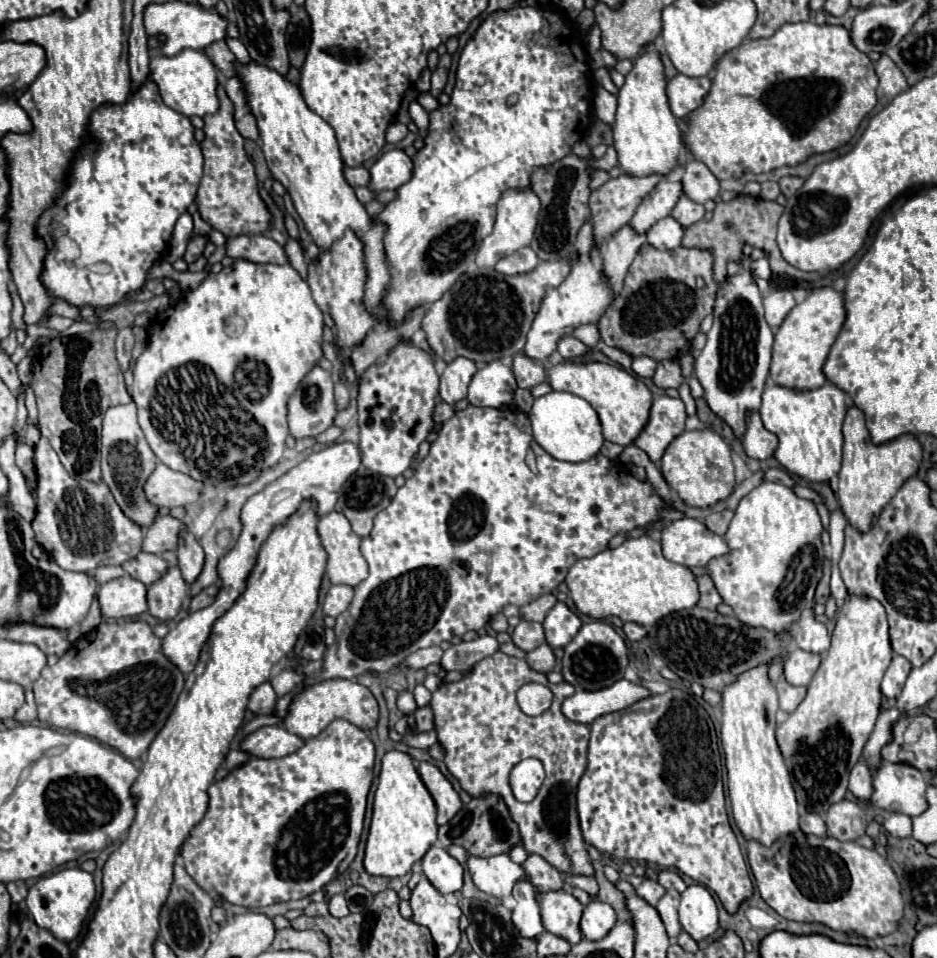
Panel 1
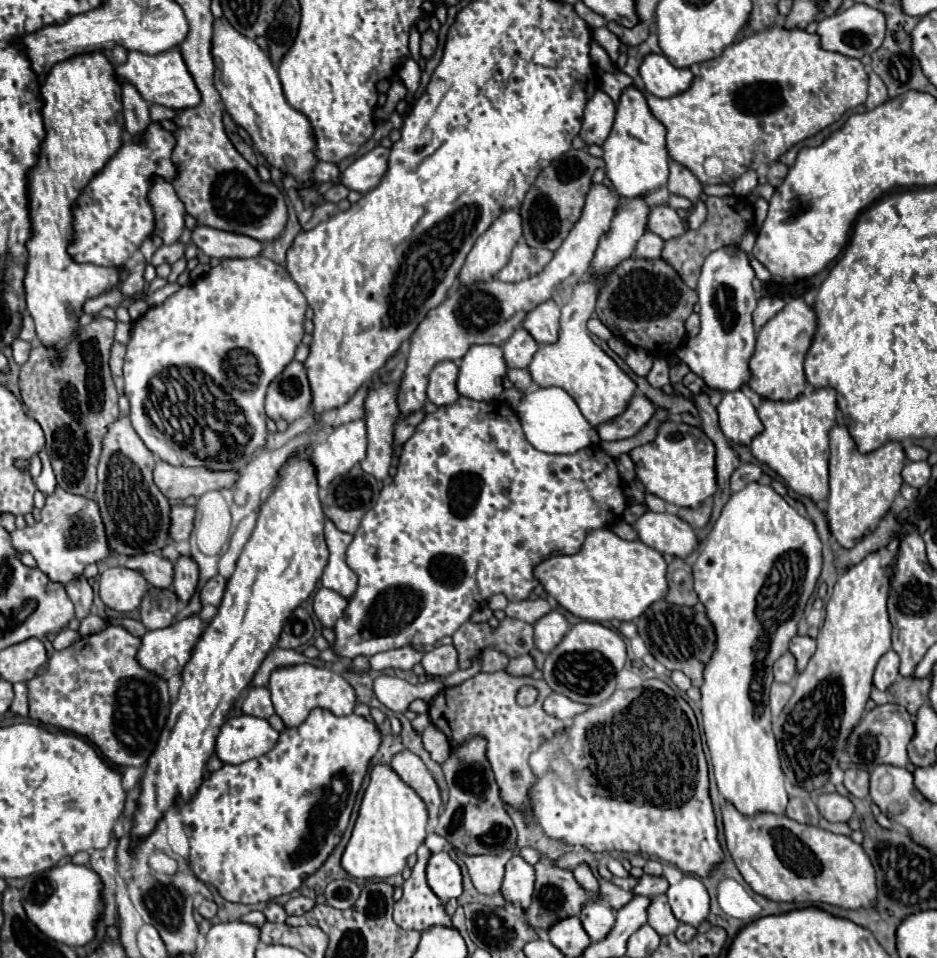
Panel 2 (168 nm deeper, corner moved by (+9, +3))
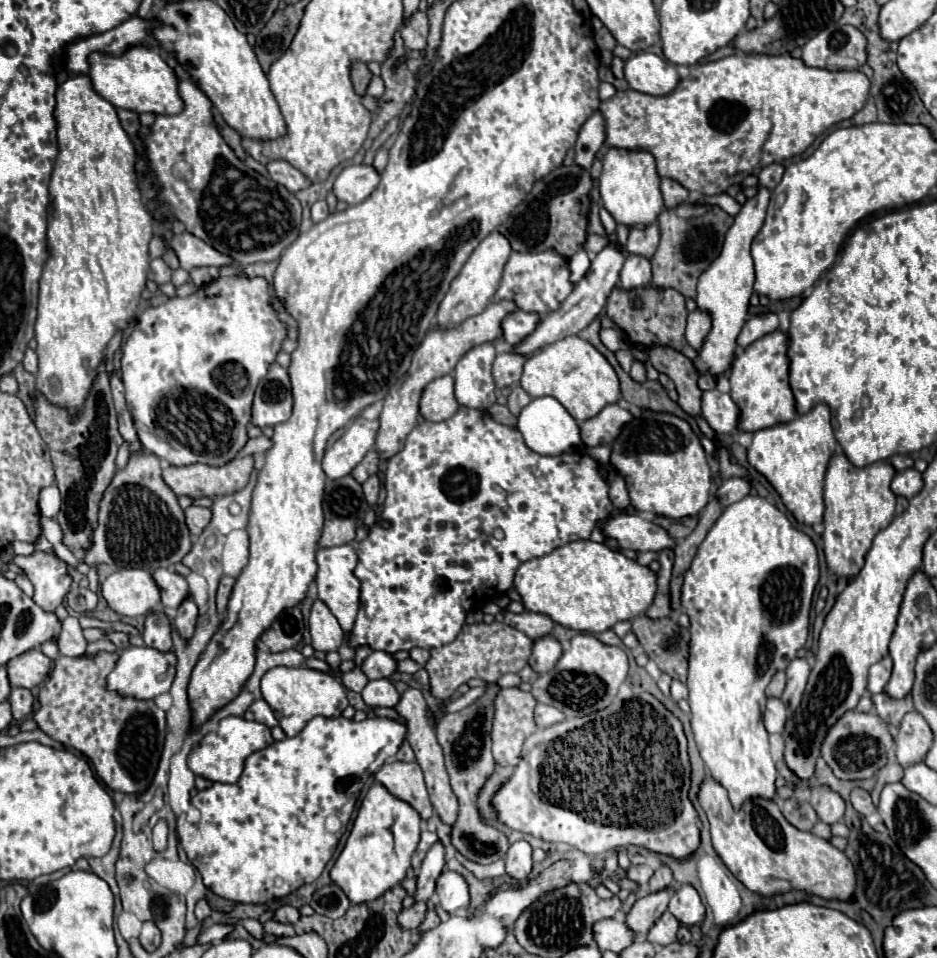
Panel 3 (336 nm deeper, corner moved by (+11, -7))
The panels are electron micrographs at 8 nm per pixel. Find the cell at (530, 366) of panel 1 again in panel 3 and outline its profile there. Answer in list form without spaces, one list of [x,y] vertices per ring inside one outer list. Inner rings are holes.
[[[512,387],[512,393],[508,397],[508,409],[512,411],[512,415],[518,415],[522,411],[522,407],[526,407],[530,403],[530,395],[520,387]]]

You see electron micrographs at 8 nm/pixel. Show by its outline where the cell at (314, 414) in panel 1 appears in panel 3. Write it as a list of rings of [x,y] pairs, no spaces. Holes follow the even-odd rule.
[[[274,363],[268,375],[260,381],[252,405],[252,425],[276,427],[290,419],[294,397],[290,391],[290,375],[278,363]]]

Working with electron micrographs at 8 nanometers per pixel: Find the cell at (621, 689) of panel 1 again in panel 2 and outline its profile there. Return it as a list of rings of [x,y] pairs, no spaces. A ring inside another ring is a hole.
[[[550,693],[550,695],[546,697],[546,701],[544,701],[542,707],[544,707],[544,711],[546,711],[548,715],[554,715],[554,717],[566,721],[566,723],[568,723],[576,713],[582,713],[584,709],[588,709],[586,705],[568,701],[568,697],[564,697],[564,695],[560,695],[560,693]]]

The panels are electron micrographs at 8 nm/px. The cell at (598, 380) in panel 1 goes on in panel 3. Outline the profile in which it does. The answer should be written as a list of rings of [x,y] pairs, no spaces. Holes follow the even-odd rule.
[[[570,335],[558,343],[546,345],[528,357],[520,385],[532,399],[544,395],[558,399],[578,423],[592,419],[598,415],[598,411],[602,411],[602,407],[616,403],[622,397],[620,381],[612,365],[598,349],[578,335]]]

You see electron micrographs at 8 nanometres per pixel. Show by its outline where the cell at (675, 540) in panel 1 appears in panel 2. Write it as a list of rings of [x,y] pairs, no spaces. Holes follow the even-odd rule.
[[[646,511],[632,527],[636,529],[640,541],[660,553],[686,559],[698,549],[696,531],[676,515]]]

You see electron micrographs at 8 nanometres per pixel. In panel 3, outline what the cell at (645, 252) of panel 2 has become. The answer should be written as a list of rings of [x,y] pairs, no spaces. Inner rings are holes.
[[[630,255],[626,257],[624,269],[620,271],[620,287],[632,289],[638,285],[648,285],[652,279],[652,263],[650,259],[642,255]]]

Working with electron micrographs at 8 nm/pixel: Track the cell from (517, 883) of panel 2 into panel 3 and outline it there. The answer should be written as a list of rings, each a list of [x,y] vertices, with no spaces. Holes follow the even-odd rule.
[[[526,841],[512,843],[506,853],[506,875],[512,879],[528,879],[532,871],[532,847]]]

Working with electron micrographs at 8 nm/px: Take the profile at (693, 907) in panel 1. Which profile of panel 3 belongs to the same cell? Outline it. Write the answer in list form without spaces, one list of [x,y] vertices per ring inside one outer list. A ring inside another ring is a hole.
[[[682,885],[668,903],[668,911],[682,923],[682,925],[698,925],[704,921],[704,905],[700,901],[698,891],[692,885]]]

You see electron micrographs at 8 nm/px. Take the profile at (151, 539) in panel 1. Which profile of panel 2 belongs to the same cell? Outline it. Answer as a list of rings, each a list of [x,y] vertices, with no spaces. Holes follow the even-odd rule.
[[[174,505],[172,507],[172,529],[170,539],[172,541],[184,541],[190,537],[194,527],[194,507],[190,505]]]

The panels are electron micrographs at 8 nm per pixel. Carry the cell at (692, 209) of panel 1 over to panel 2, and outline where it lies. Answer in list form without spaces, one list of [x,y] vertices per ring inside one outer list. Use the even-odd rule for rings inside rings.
[[[662,205],[662,207],[654,207],[648,213],[648,231],[656,233],[660,239],[668,241],[668,239],[680,237],[686,229],[684,229],[684,221],[678,215],[678,211]]]

